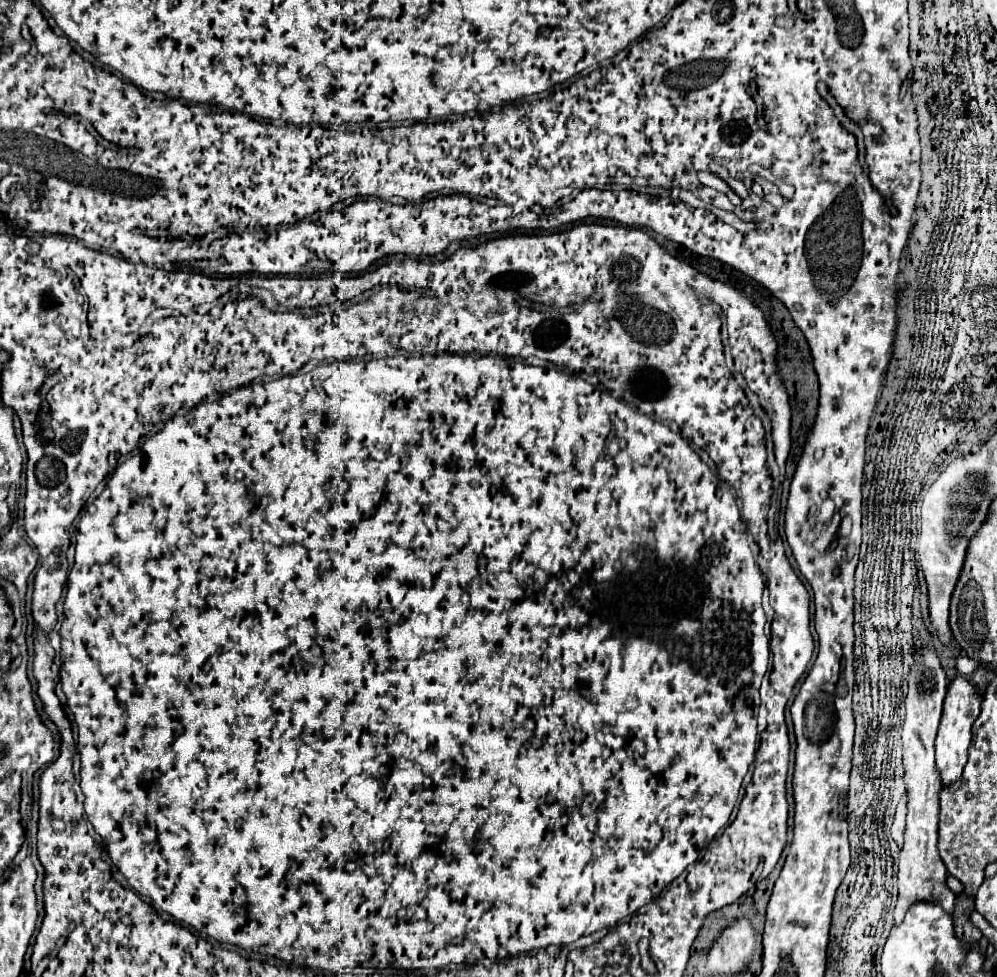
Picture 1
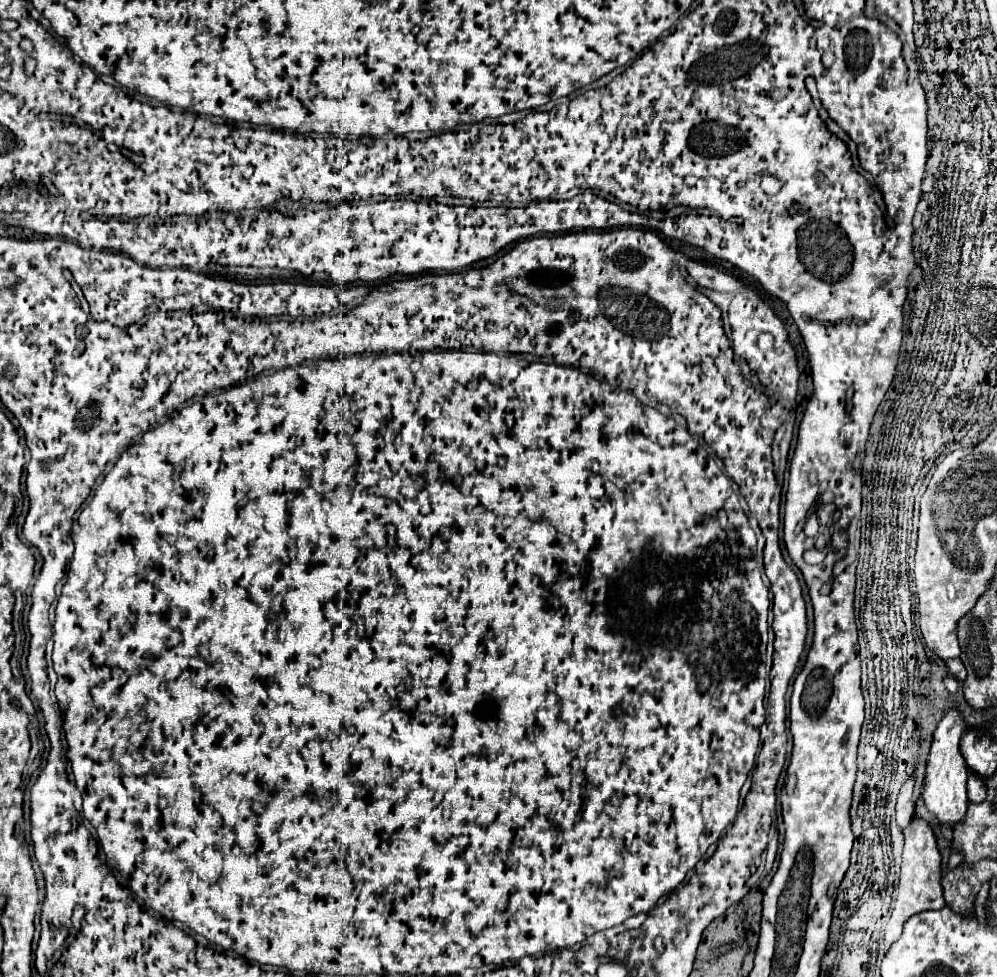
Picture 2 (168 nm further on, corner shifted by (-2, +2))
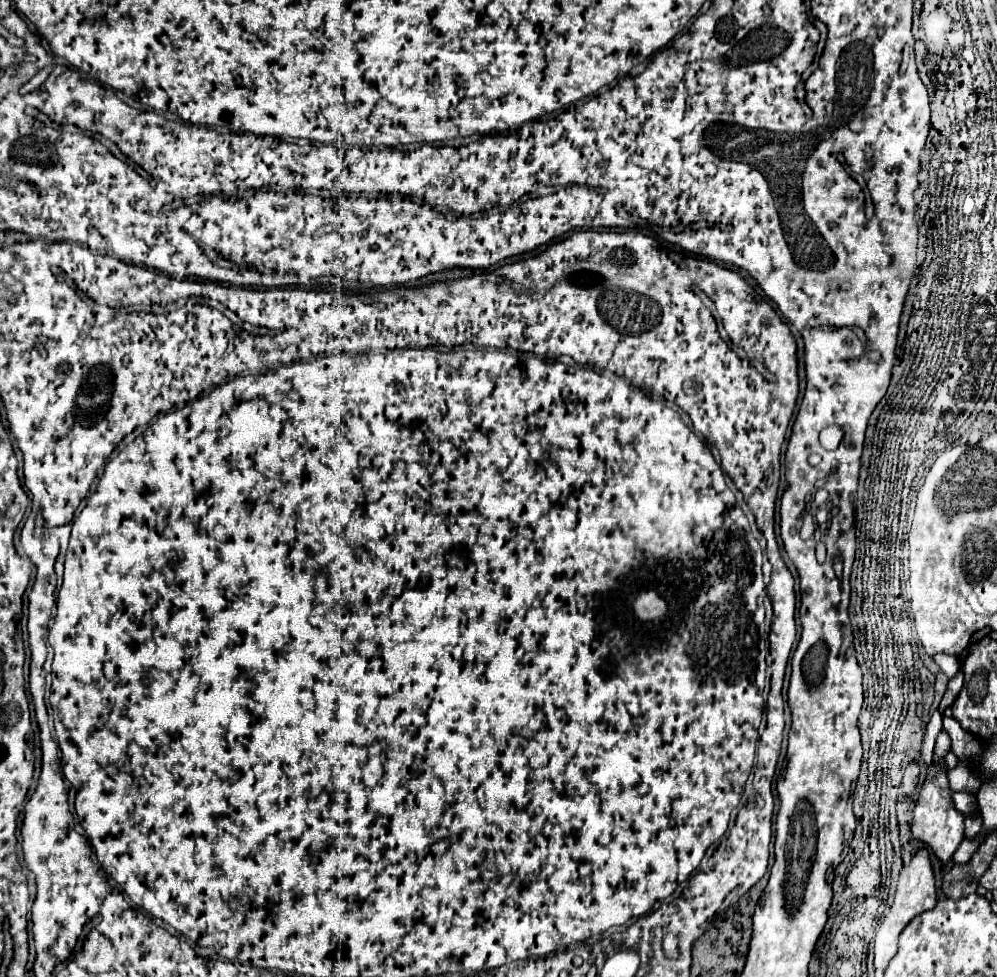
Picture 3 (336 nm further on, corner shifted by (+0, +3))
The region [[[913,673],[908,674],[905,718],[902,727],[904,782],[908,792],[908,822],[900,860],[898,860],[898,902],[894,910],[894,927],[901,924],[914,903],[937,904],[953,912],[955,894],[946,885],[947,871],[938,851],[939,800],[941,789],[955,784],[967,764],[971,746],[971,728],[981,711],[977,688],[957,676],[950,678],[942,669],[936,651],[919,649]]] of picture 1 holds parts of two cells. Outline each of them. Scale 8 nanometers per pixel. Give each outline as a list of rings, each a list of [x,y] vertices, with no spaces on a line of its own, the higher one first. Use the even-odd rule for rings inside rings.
[[[929,647],[919,649],[913,673],[908,674],[908,694],[905,698],[905,718],[902,727],[904,782],[908,792],[908,822],[900,860],[898,860],[898,902],[894,910],[894,927],[901,924],[914,903],[937,904],[947,913],[953,912],[955,894],[946,885],[947,871],[938,851],[940,776],[935,763],[935,740],[941,722],[943,701],[949,676],[946,675],[936,651]]]
[[[964,677],[950,678],[946,697],[944,697],[943,701],[941,722],[935,740],[935,763],[942,788],[955,784],[962,776],[967,764],[968,749],[971,746],[971,728],[980,711],[981,698],[978,696],[977,688],[971,682],[965,680]]]

